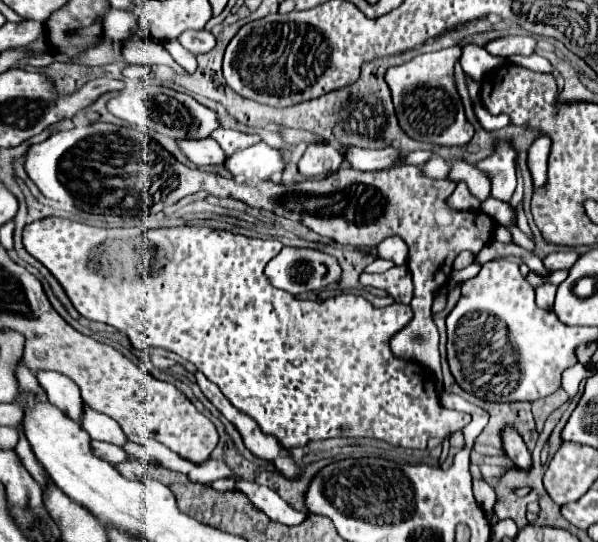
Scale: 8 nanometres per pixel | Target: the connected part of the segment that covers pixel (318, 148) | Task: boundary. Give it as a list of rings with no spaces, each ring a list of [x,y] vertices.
[[[310,143],[302,159],[298,161],[298,169],[304,177],[316,177],[326,175],[330,171],[338,171],[342,163],[342,153],[332,143]]]

